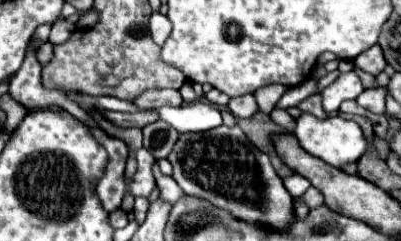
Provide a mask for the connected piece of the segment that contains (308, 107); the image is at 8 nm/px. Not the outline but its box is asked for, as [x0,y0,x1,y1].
[297,95,328,119]

